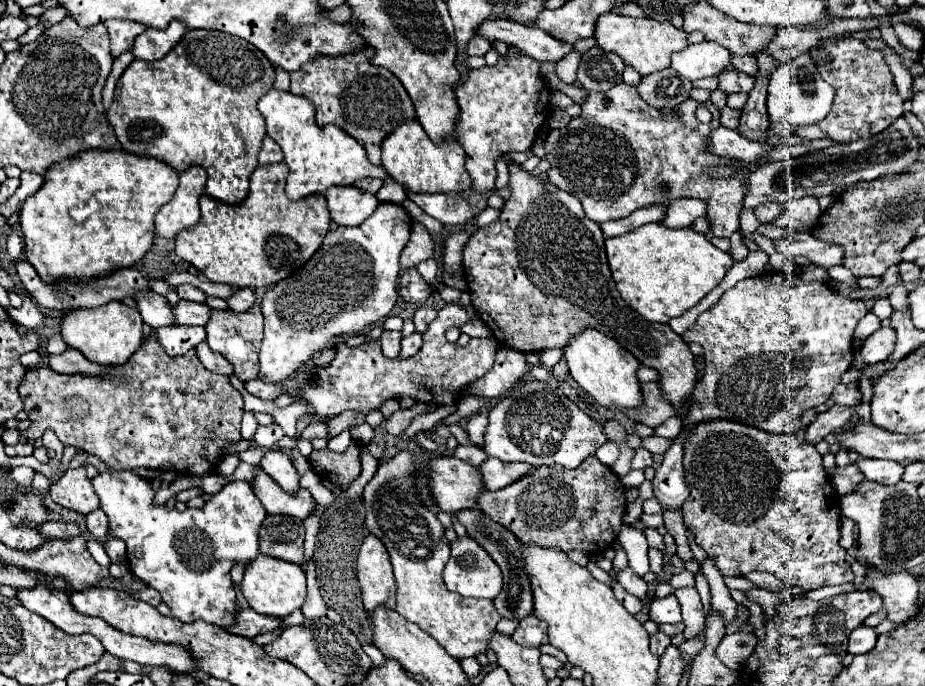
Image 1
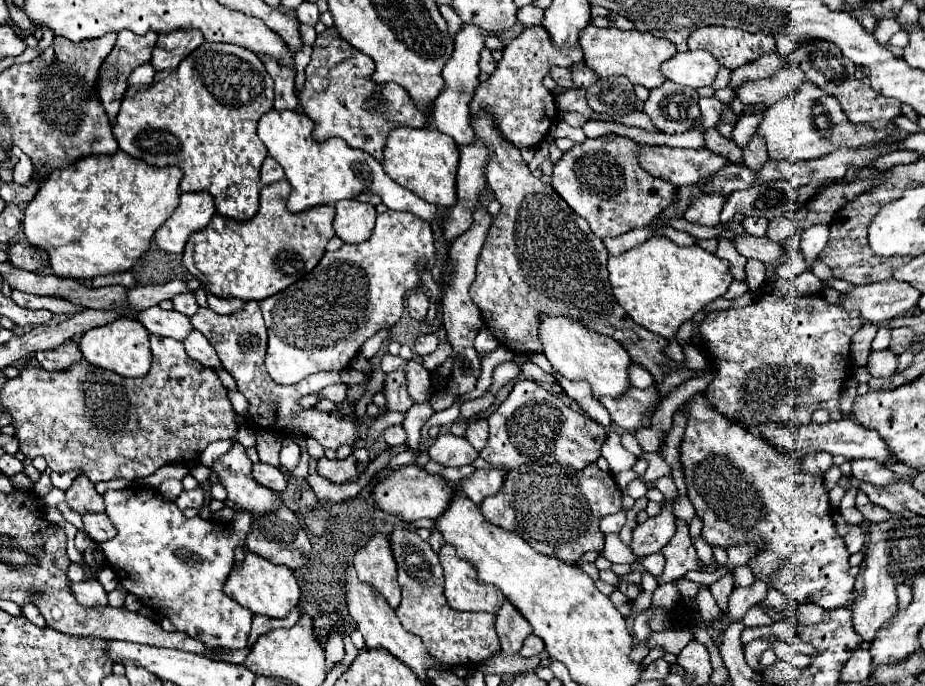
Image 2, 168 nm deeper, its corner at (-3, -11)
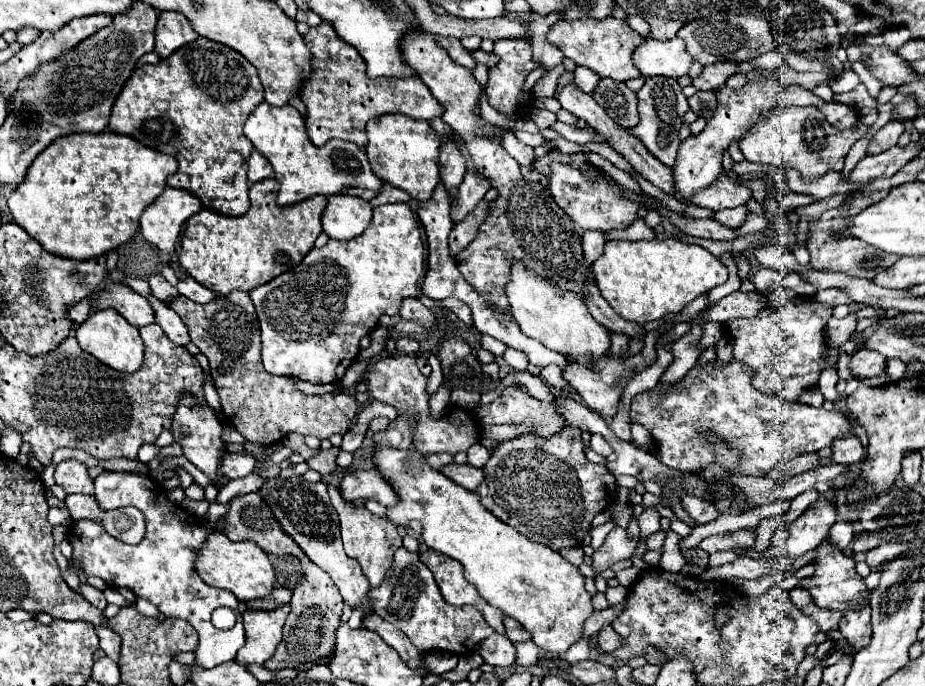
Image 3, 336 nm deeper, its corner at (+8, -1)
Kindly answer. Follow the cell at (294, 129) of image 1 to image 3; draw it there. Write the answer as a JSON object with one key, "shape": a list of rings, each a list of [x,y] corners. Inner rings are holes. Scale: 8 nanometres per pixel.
{"shape":[[[262,101],[250,113],[244,125],[244,135],[274,167],[276,179],[280,183],[278,205],[294,205],[314,195],[336,195],[342,193],[346,187],[364,187],[378,193],[384,185],[384,181],[372,171],[364,149],[360,149],[358,145],[342,139],[330,139],[322,147],[312,145],[304,131],[302,115],[290,105],[272,107]]]}

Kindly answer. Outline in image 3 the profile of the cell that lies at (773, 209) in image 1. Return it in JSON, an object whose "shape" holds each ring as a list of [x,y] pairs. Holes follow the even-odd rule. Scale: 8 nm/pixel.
{"shape":[[[742,205],[734,209],[722,209],[714,215],[714,219],[718,219],[722,225],[728,225],[728,227],[740,227],[746,221],[746,215],[748,215],[748,207]]]}

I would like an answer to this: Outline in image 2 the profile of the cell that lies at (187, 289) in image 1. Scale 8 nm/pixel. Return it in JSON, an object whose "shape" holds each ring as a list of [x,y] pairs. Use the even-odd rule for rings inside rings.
{"shape":[[[189,291],[175,295],[175,299],[171,299],[171,301],[173,301],[173,309],[175,309],[175,311],[179,311],[179,313],[183,313],[183,315],[189,315],[189,317],[195,315],[195,311],[199,309],[199,305],[197,305],[197,301],[195,301],[195,295],[189,293]]]}

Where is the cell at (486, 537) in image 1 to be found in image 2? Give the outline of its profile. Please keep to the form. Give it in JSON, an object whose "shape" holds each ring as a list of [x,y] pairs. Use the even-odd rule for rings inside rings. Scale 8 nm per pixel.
{"shape":[[[503,603],[497,617],[497,633],[501,641],[501,653],[503,655],[517,655],[525,637],[531,635],[531,625],[511,607],[511,603]]]}

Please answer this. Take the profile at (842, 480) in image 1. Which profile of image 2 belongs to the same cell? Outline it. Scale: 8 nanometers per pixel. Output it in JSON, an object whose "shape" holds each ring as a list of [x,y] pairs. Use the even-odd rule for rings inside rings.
{"shape":[[[857,493],[857,509],[863,513],[865,521],[869,521],[869,523],[883,523],[893,517],[891,511],[873,505],[865,493]]]}

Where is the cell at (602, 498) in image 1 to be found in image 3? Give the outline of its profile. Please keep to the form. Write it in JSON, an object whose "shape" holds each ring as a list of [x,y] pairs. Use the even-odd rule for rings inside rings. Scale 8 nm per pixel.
{"shape":[[[564,429],[560,435],[550,439],[540,439],[534,435],[520,435],[516,439],[500,443],[490,455],[488,463],[482,467],[484,483],[478,487],[478,495],[484,507],[490,509],[500,521],[512,525],[530,541],[542,543],[552,551],[564,547],[578,547],[584,535],[590,531],[592,517],[600,511],[606,511],[616,497],[616,479],[604,467],[586,459],[584,443],[580,429]]]}

